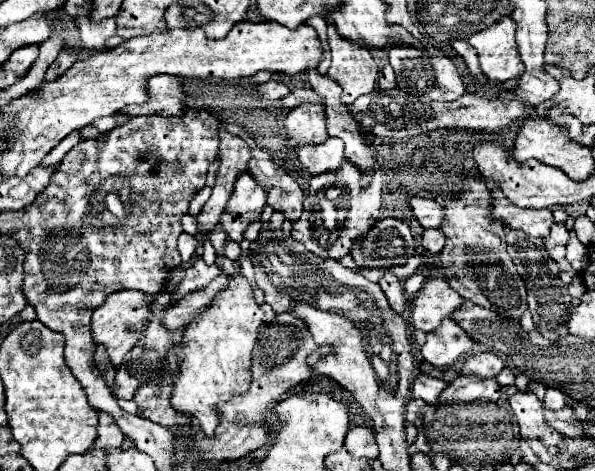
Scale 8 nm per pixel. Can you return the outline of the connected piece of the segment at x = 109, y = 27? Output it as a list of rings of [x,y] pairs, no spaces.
[[[87,16],[79,18],[79,30],[81,30],[81,42],[87,50],[103,50],[109,36],[115,34],[115,18],[99,20],[93,24]]]

